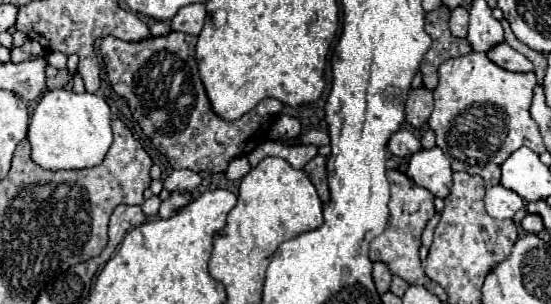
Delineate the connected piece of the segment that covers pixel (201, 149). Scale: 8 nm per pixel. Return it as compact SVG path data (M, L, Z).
M169 32L159 38L151 36L141 42L105 36L99 52L103 54L111 88L127 100L143 134L169 160L171 168L221 174L233 158L249 154L269 138L271 124L277 120L283 104L275 98L265 98L237 122L221 120L211 110L205 94L195 62L195 42L197 36L183 32Z

